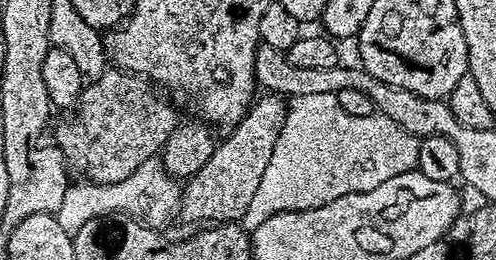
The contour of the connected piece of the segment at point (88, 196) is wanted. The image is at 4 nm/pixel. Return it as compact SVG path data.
M164 166L160 169L137 167L137 171L119 183L93 184L88 181L77 181L77 184L70 184L61 207L56 209L55 214L65 232L72 235L91 218L117 214L140 215L143 224L159 229L171 215L173 217L176 214L181 197L180 182L172 177Z

